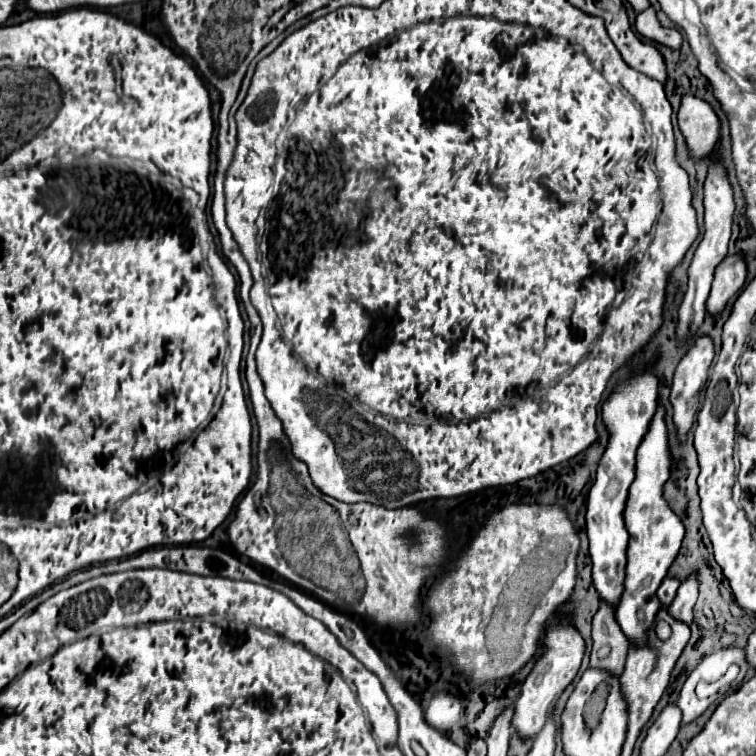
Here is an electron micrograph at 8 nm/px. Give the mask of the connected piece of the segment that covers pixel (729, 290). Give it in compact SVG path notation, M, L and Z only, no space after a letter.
M740 256L724 258L714 274L714 284L706 300L706 312L710 316L718 316L726 308L728 300L742 288L744 280L746 280L744 260Z

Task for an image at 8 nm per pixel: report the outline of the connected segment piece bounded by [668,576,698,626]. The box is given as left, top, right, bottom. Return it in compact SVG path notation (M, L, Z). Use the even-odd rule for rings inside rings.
M690 576L686 582L682 582L672 606L668 608L668 612L672 614L674 620L684 622L684 624L692 624L692 608L696 604L698 598L698 580L694 576Z

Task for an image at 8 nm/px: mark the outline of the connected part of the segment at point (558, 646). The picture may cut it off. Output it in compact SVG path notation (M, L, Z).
M562 622L562 624L552 626L548 630L546 646L548 648L546 648L544 656L536 662L534 670L526 678L526 682L522 686L522 694L520 694L520 698L516 700L516 706L514 706L514 716L512 716L510 724L512 724L512 732L520 740L534 740L536 734L544 728L552 702L574 680L574 676L580 668L582 656L584 656L584 640L582 640L580 632L574 626L570 626L568 622Z

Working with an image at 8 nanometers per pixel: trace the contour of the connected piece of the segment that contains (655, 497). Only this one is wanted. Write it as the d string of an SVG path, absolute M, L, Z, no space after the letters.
M658 404L658 412L652 418L650 430L638 448L638 472L630 488L630 498L626 506L626 528L630 532L628 544L628 566L626 566L626 590L622 602L616 610L616 620L628 642L634 646L646 644L648 630L654 626L654 616L660 610L656 590L662 584L670 564L674 562L680 542L684 538L684 526L680 518L668 508L662 486L670 478L670 452L668 452L668 432L664 422L664 406Z

